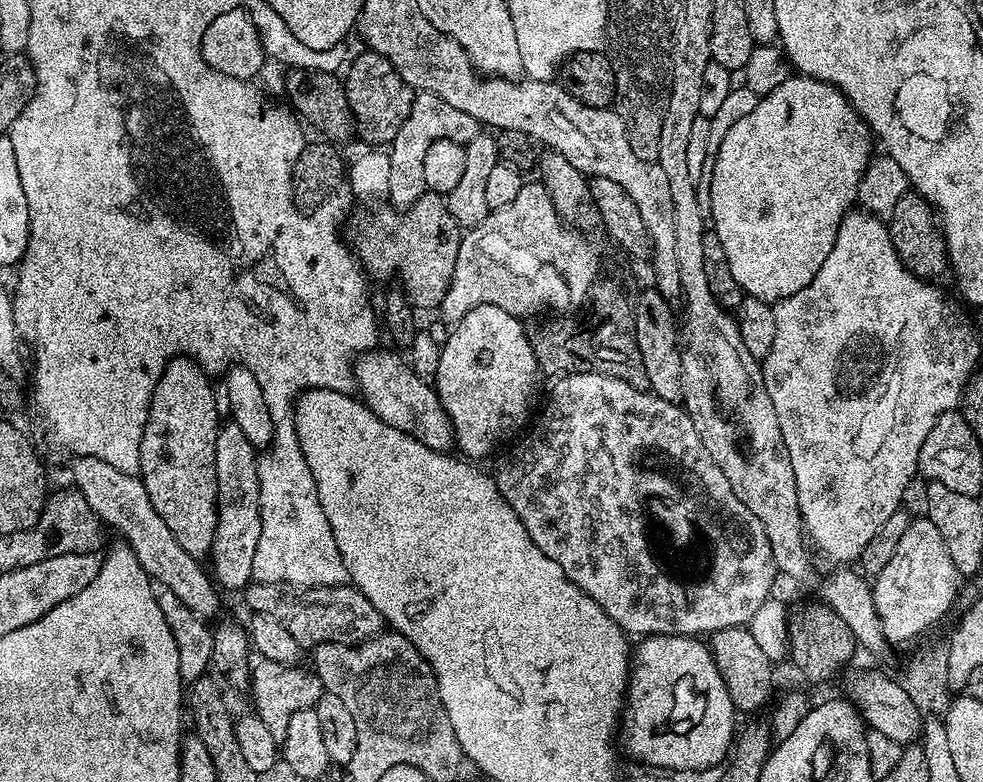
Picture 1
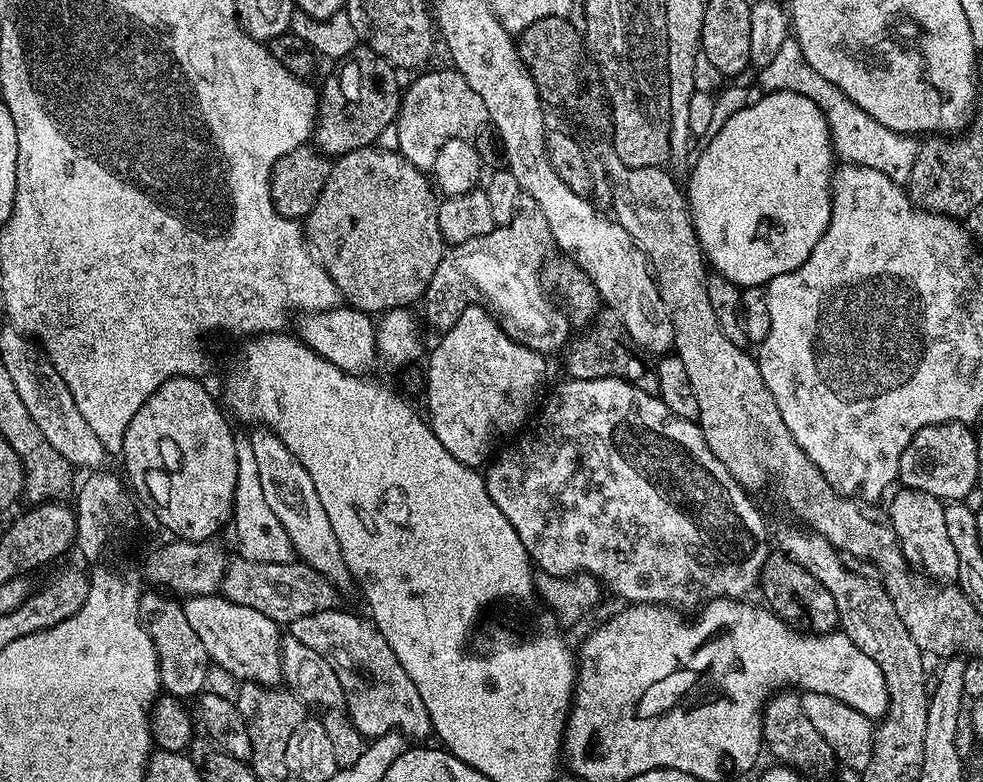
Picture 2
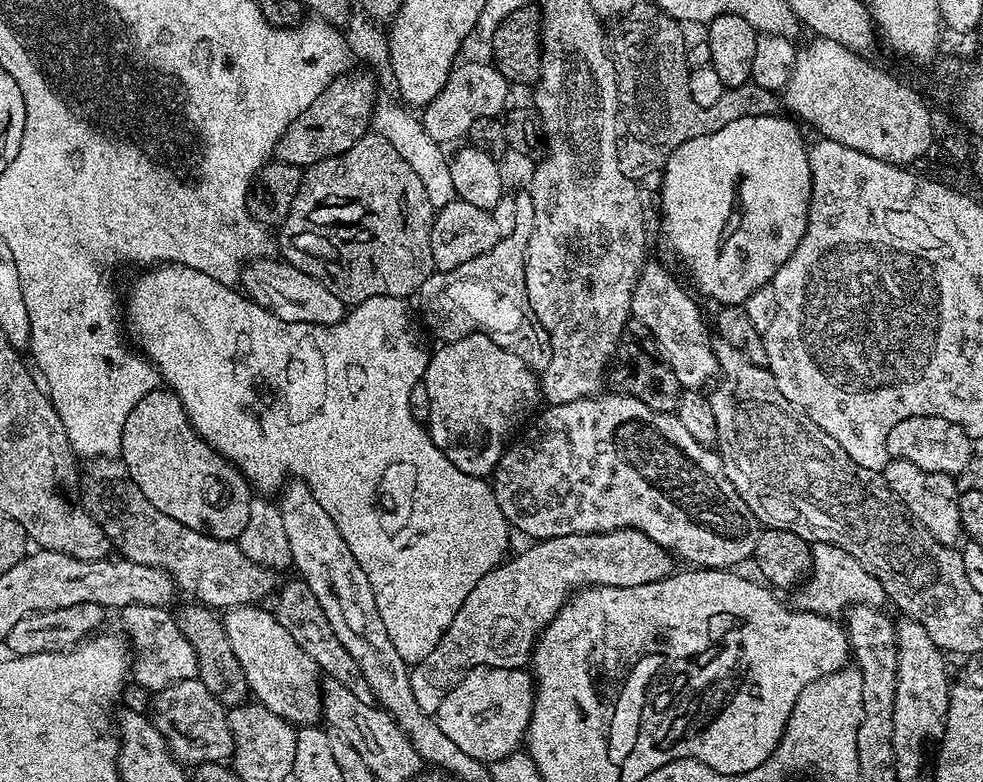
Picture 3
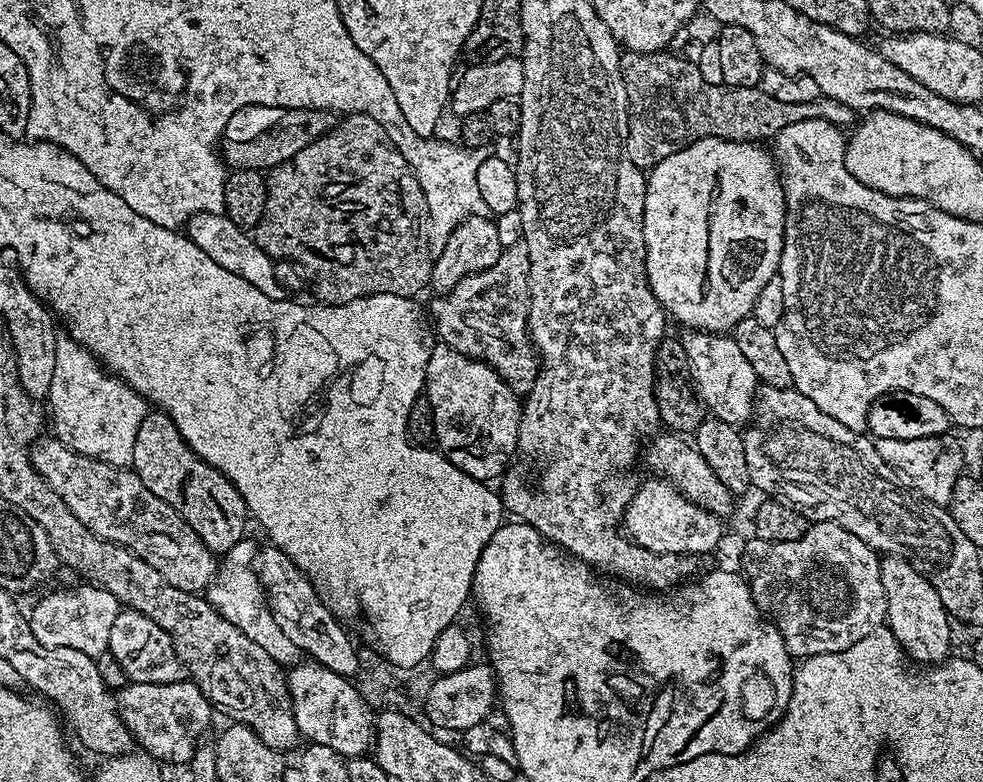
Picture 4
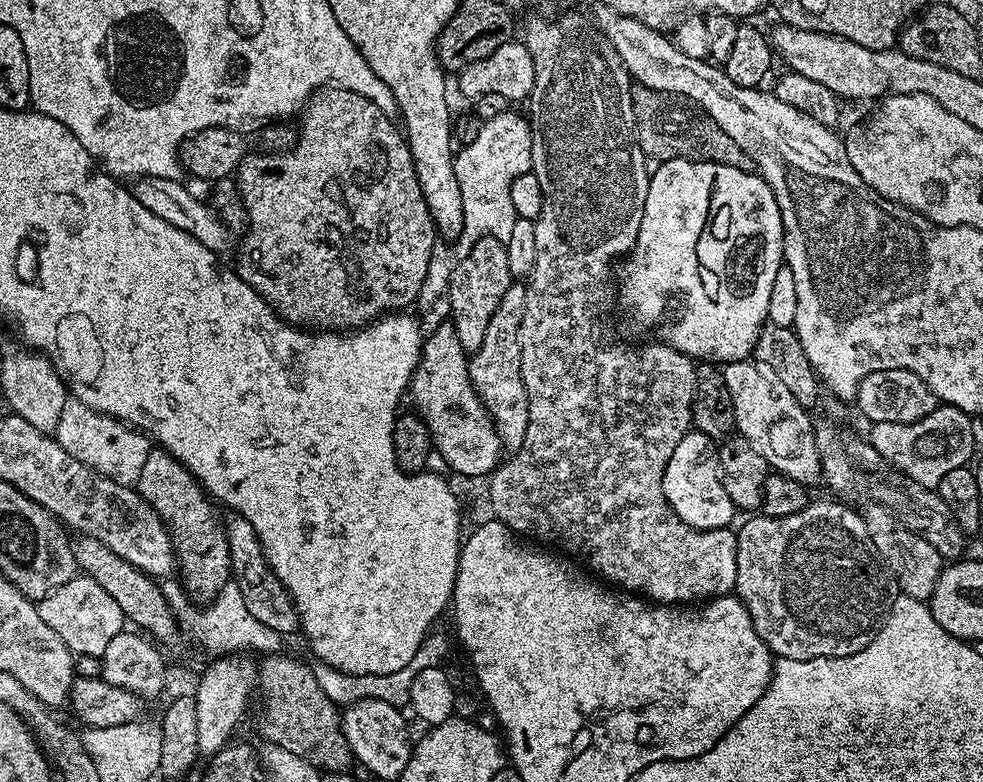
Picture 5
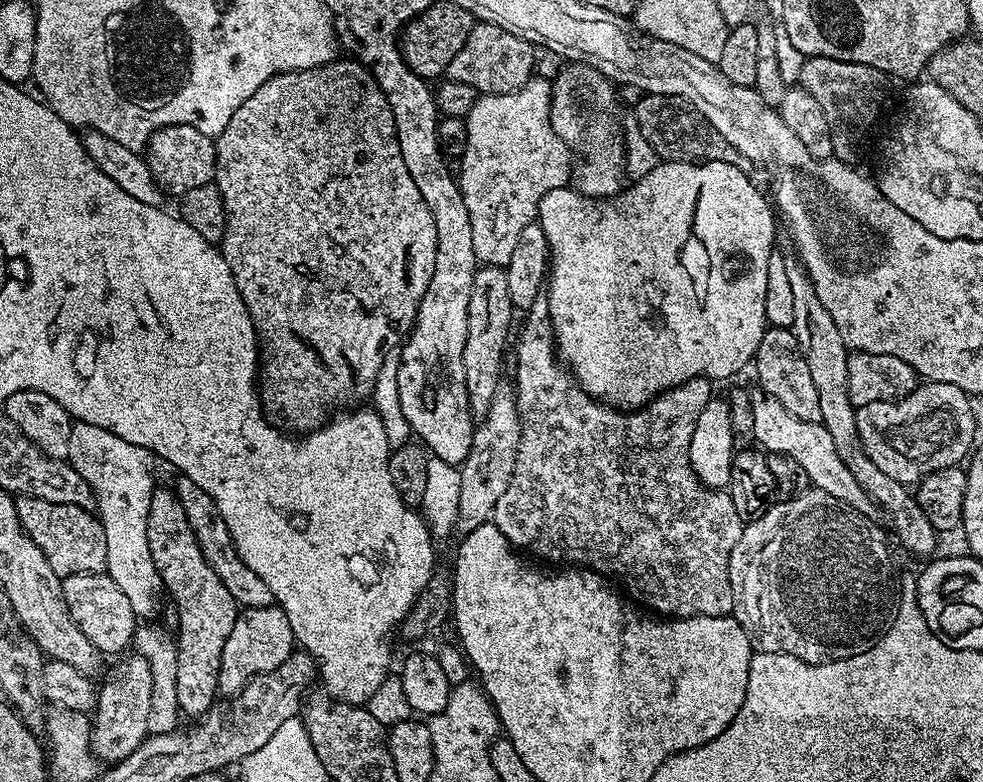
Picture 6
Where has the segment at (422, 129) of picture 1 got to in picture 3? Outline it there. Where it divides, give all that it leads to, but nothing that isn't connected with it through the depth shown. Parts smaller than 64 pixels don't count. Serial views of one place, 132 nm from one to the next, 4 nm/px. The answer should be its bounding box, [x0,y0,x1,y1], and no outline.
[422,63,510,146]

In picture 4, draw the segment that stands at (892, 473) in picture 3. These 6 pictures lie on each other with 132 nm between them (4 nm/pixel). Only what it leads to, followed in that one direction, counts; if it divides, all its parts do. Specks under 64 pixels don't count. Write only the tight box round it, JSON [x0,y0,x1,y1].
[875,434,965,506]

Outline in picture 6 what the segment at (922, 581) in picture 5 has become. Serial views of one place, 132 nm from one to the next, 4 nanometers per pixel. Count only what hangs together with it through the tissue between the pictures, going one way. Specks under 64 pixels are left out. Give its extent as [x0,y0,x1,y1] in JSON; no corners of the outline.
[786,259,938,558]

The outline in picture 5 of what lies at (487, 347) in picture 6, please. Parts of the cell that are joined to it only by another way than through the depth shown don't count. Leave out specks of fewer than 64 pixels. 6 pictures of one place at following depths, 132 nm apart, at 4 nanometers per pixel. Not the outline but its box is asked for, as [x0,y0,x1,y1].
[446,236,514,354]

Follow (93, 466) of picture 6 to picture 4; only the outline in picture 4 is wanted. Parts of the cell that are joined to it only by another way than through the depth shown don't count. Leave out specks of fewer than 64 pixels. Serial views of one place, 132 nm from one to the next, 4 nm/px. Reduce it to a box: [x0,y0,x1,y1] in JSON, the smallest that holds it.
[46,334,150,468]

